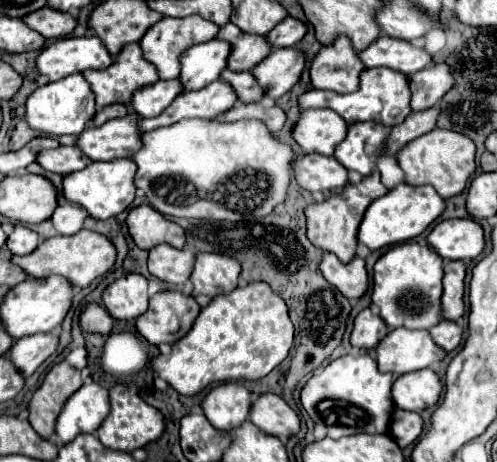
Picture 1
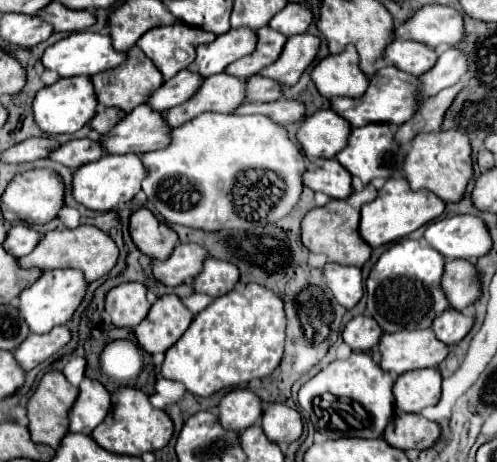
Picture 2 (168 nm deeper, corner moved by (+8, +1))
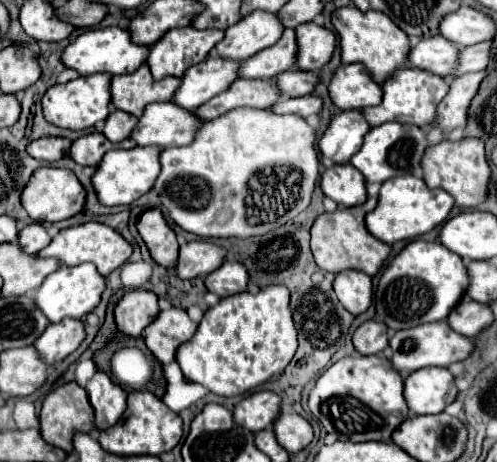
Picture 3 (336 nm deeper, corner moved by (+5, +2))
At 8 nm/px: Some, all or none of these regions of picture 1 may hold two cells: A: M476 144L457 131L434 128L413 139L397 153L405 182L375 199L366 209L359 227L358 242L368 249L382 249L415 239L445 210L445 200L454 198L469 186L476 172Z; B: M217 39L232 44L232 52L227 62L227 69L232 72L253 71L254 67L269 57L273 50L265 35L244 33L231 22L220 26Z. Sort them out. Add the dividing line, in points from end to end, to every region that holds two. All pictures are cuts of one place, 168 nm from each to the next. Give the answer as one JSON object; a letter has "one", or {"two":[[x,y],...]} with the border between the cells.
{"A":{"two":[[405,182],[415,185],[429,184],[444,200]]},"B":"one"}

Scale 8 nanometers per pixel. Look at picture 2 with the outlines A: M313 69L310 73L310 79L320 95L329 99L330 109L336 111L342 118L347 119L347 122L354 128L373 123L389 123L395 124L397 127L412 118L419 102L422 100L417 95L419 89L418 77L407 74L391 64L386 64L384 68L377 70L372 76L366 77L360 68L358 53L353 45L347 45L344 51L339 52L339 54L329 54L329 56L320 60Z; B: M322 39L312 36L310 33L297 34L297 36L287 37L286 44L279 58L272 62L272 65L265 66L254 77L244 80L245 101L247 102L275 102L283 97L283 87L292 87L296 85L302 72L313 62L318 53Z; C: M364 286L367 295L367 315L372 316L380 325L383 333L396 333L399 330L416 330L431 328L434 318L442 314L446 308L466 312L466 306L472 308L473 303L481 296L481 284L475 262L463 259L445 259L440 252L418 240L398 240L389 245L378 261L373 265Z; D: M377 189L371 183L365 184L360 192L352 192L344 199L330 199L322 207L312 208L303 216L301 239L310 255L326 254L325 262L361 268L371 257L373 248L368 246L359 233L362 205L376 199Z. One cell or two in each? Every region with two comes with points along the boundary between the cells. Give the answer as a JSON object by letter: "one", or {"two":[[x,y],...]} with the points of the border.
{"A":{"two":[[369,77],[365,90],[357,97],[335,95],[329,99]]},"B":{"two":[[259,74],[270,77],[283,86]]},"C":{"two":[[446,260],[440,278],[440,287],[449,306]]},"D":"one"}

